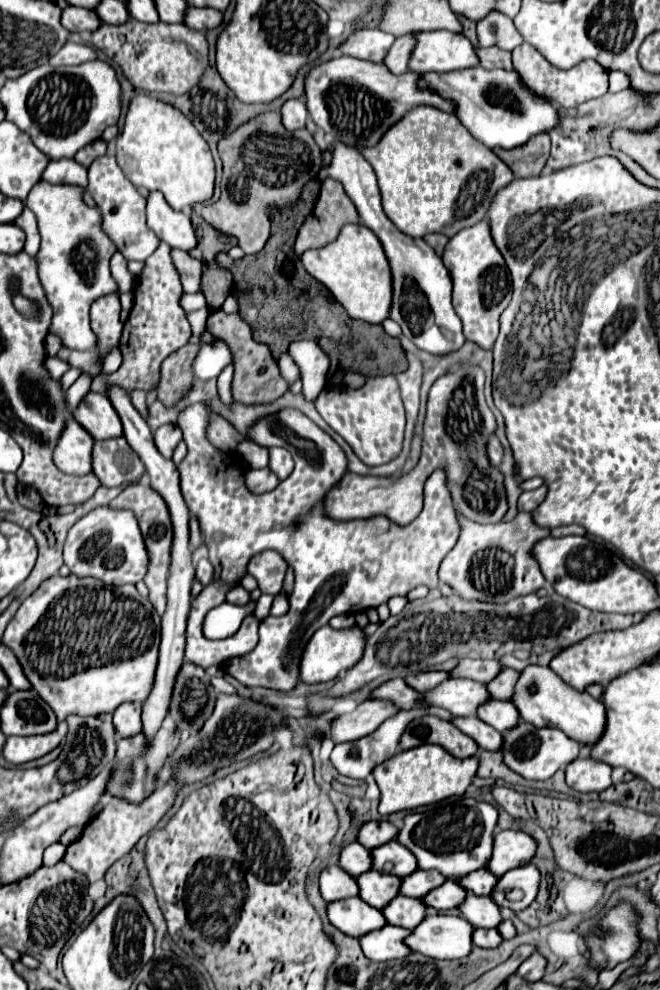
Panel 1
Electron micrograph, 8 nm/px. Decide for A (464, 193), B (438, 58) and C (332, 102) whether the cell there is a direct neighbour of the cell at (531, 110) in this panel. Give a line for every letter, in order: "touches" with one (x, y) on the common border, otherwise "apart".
A: touches (470, 132)
B: touches (449, 71)
C: touches (437, 93)

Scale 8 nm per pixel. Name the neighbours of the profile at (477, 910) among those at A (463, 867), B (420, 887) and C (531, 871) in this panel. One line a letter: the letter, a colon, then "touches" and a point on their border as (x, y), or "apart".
A: apart
B: apart
C: touches (495, 902)

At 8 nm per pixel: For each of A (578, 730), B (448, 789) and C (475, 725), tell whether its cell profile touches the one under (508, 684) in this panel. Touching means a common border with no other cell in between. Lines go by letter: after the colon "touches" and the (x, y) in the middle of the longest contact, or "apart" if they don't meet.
A: touches (514, 686)
B: apart
C: apart

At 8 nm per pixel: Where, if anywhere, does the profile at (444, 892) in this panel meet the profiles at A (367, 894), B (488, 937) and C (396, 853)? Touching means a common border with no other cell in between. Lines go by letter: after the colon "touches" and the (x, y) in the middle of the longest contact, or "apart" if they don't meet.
A: apart
B: apart
C: apart

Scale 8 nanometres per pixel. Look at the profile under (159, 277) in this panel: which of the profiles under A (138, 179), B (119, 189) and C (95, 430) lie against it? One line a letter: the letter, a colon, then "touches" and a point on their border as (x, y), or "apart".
A: apart
B: touches (152, 252)
C: touches (99, 392)

